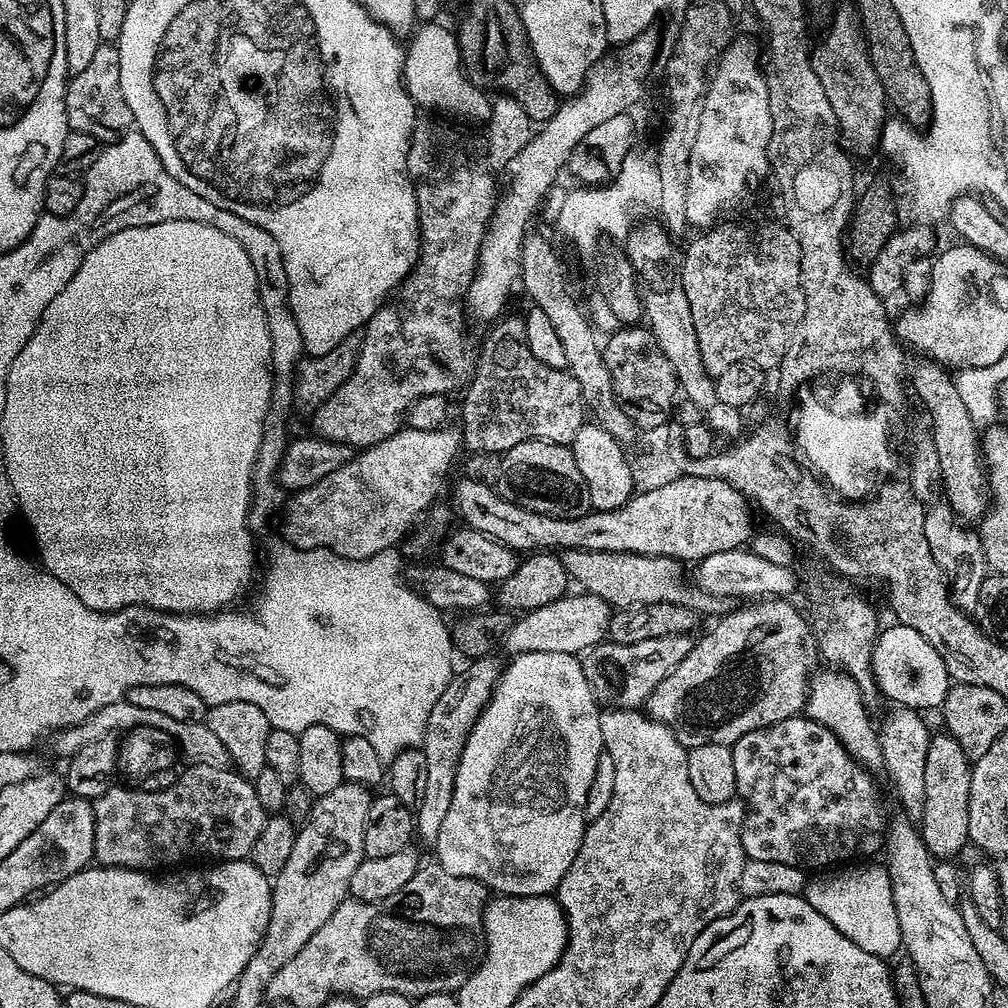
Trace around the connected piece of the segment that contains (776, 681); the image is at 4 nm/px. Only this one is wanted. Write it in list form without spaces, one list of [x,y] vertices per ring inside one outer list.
[[[760,598],[755,602],[749,603],[752,604],[749,608],[733,607],[731,610],[723,613],[717,619],[720,621],[701,640],[697,639],[693,643],[690,654],[686,654],[686,658],[682,658],[682,662],[678,662],[678,666],[674,666],[674,670],[670,670],[670,674],[666,674],[666,678],[662,678],[662,682],[658,682],[658,686],[649,694],[646,701],[647,715],[666,725],[676,735],[678,742],[687,749],[694,746],[706,746],[707,744],[727,744],[732,746],[738,742],[738,738],[742,738],[742,734],[750,734],[754,730],[762,730],[766,726],[774,726],[791,716],[801,715],[805,711],[810,681],[814,675],[814,669],[817,667],[815,664],[816,660],[818,661],[818,645],[809,617],[807,615],[804,617],[791,604],[792,602],[788,598]]]

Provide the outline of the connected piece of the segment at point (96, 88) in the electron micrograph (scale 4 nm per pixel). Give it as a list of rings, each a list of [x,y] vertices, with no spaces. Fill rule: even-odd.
[[[100,43],[86,70],[69,79],[68,89],[64,92],[64,101],[68,127],[73,132],[90,134],[90,138],[94,138],[97,142],[111,142],[120,140],[126,133],[133,131],[130,106],[126,106],[126,98],[122,98],[120,50],[115,43]]]

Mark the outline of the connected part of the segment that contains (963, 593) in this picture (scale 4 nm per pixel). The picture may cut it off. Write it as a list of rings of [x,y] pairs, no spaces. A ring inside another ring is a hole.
[[[947,503],[936,504],[924,513],[924,529],[926,530],[926,542],[930,542],[930,554],[934,554],[934,562],[938,562],[938,566],[950,581],[953,602],[963,612],[972,614],[977,611],[980,602],[980,591],[986,575],[986,565],[980,533],[973,529],[971,532],[968,528],[971,527],[965,526]]]

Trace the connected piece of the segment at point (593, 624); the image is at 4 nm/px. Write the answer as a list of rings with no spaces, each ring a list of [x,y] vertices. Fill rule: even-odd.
[[[565,594],[546,606],[530,608],[517,615],[502,636],[502,648],[504,644],[505,650],[508,651],[507,655],[514,657],[521,652],[553,652],[576,656],[605,643],[608,623],[612,620],[613,613],[608,601],[591,594],[572,595]]]

